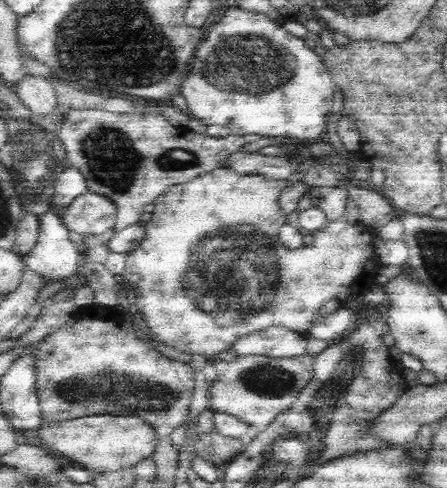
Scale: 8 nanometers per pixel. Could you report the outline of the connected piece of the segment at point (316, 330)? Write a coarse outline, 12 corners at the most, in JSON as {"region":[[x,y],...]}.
{"region":[[341,306],[320,316],[306,334],[319,341],[344,338],[357,322]]}

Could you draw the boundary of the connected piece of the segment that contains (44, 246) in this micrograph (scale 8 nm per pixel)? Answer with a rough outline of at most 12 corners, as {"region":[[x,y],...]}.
{"region":[[59,211],[39,216],[25,268],[49,282],[80,273],[83,255]]}

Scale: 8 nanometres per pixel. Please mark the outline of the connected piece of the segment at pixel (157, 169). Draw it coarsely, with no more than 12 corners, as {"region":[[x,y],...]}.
{"region":[[68,110],[68,166],[140,223],[170,186],[224,167],[246,140],[158,113]]}

